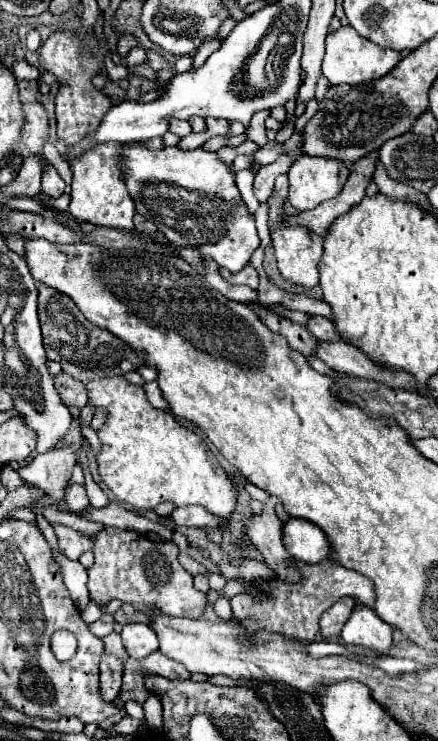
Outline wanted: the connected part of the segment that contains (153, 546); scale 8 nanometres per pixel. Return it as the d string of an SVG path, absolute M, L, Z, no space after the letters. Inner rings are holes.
M106 526L102 532L94 534L92 540L94 564L88 568L88 590L90 598L102 610L106 610L106 604L116 598L132 604L146 616L154 610L166 616L202 616L206 608L206 594L194 588L190 572L186 572L186 568L178 562L178 546L174 542L152 542L138 532L112 526Z

